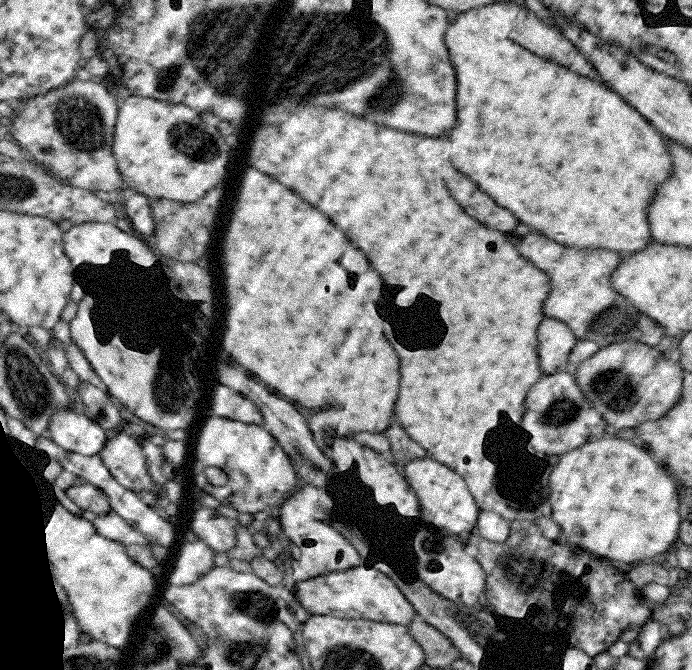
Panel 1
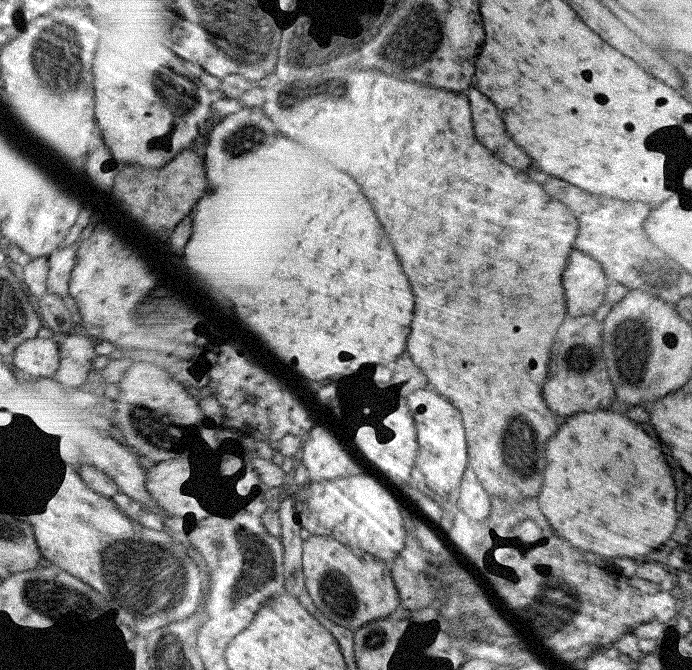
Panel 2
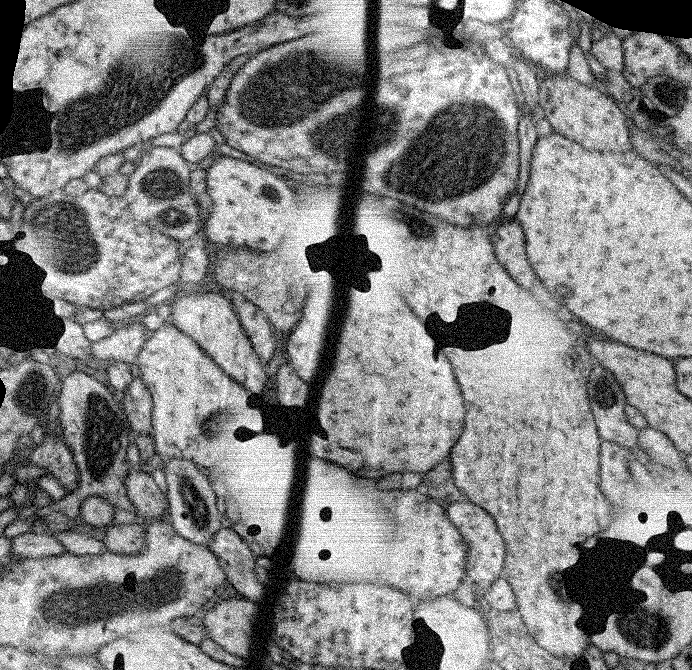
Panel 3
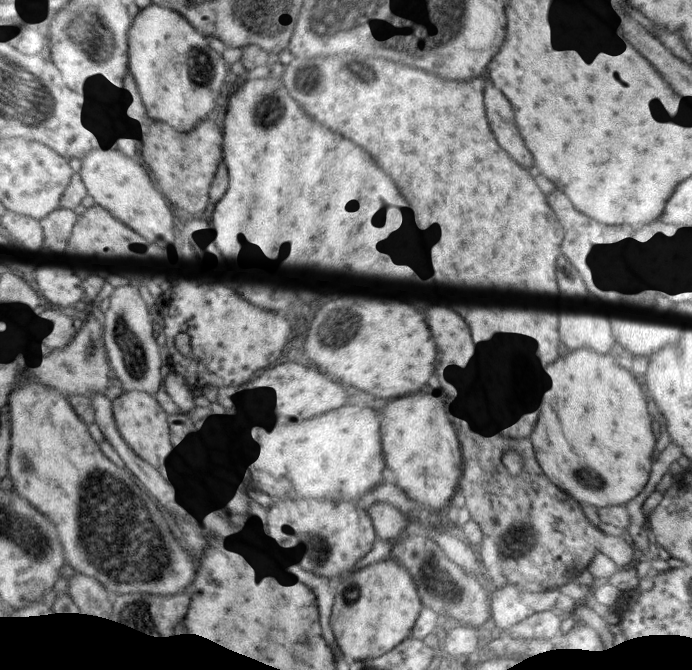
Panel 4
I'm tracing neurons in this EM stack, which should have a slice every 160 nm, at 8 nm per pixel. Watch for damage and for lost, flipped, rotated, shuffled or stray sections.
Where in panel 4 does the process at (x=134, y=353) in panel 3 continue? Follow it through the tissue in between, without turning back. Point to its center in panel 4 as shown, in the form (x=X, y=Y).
(x=57, y=228)

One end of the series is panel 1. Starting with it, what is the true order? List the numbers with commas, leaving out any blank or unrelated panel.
1, 2, 4, 3

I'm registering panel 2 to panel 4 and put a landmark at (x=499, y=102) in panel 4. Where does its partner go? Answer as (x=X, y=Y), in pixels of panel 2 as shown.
(x=484, y=108)

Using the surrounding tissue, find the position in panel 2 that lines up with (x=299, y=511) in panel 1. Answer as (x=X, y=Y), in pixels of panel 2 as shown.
(x=320, y=443)

